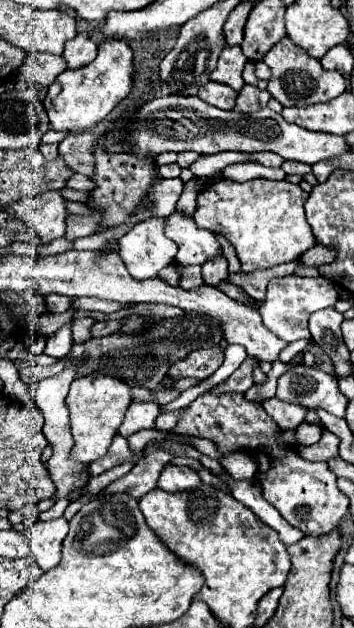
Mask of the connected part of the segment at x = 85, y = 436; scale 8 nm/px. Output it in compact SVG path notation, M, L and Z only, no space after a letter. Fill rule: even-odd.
M88 375L72 381L70 393L66 397L66 405L70 411L70 431L74 437L70 457L84 465L90 465L98 457L104 457L108 447L112 445L114 435L118 433L118 427L124 421L124 413L130 403L130 387L120 379L108 375Z

